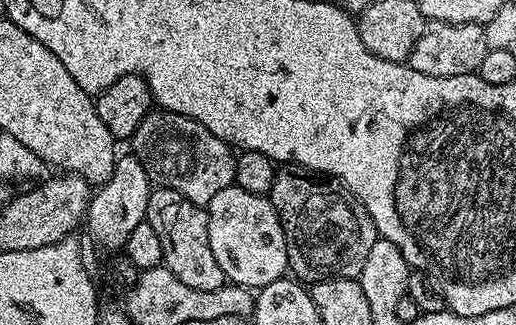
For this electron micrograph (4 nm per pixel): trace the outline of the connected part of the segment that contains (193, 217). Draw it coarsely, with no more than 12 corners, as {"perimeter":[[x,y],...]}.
{"perimeter":[[153,187],[146,222],[163,267],[193,290],[226,283],[210,250],[208,213]]}

